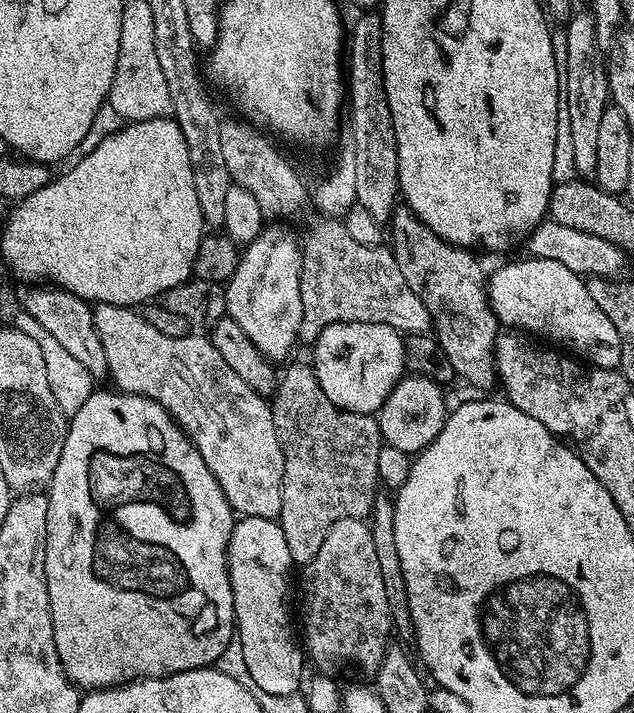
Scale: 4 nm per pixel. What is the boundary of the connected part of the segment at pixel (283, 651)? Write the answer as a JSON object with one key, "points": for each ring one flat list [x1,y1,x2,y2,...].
{"points":[[240,516,232,525,232,533,230,534,230,542,228,543,228,577,230,578,230,586,234,594,234,632,238,637,242,646,242,655,246,657,246,670,250,670,250,678,254,678,254,686,256,690,266,690,266,694,278,694,279,696,290,696,297,691,296,688,305,679,304,664,306,665,306,656,302,651,301,641,298,639,298,632,292,629,292,612,294,616,294,608,288,605,288,583,293,583,294,565,290,558,290,549,286,547,286,534,282,534,279,523,276,520,267,520,266,518,254,518,253,516]]}

